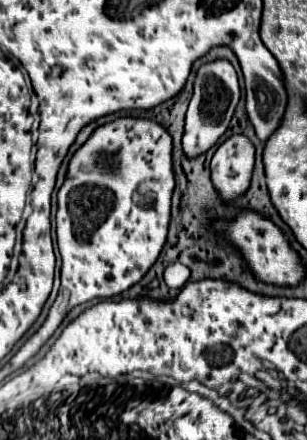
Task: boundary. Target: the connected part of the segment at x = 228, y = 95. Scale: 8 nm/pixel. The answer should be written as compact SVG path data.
M220 58L206 62L204 66L198 68L194 80L194 94L186 114L184 138L182 138L182 146L188 156L198 156L216 144L216 140L226 132L238 100L240 100L240 84L238 84L238 74L230 64L230 60Z

